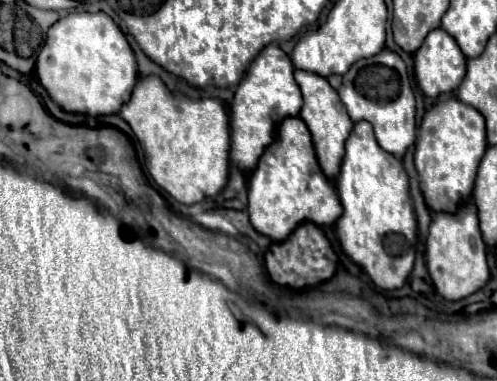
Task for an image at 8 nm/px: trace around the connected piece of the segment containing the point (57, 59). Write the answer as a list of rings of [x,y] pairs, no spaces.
[[[103,11],[69,13],[49,31],[37,57],[37,77],[51,99],[71,113],[111,115],[119,113],[131,97],[137,81],[137,63],[123,31]]]

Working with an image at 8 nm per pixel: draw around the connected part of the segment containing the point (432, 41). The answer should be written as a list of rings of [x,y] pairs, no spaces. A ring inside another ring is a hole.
[[[441,27],[433,29],[425,37],[423,45],[415,51],[413,59],[415,59],[415,77],[417,77],[417,83],[419,83],[421,91],[425,95],[429,95],[429,97],[441,97],[441,95],[453,93],[459,87],[459,83],[461,83],[461,79],[465,75],[465,63],[467,63],[467,59],[463,55],[463,51],[459,49],[459,45],[455,43],[455,39],[451,39],[451,35],[447,35],[447,31],[443,31]]]

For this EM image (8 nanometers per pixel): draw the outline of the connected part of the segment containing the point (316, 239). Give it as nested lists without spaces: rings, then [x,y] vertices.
[[[301,223],[287,241],[273,243],[265,253],[265,265],[271,279],[279,285],[289,285],[293,289],[301,289],[305,285],[317,285],[335,275],[337,255],[331,249],[327,237],[315,223]]]

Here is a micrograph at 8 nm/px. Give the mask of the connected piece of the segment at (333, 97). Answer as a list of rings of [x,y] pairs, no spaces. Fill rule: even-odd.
[[[295,69],[295,81],[301,87],[303,93],[303,107],[299,117],[307,123],[311,135],[313,135],[313,145],[317,151],[317,159],[319,165],[323,169],[323,173],[327,175],[327,179],[335,179],[339,173],[339,165],[345,153],[345,139],[353,127],[351,117],[347,115],[347,109],[343,107],[337,91],[329,85],[329,81],[321,75],[315,75],[311,71],[303,71],[303,69]]]

